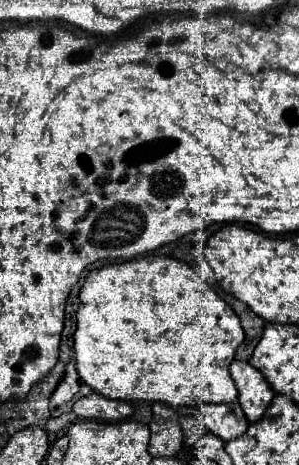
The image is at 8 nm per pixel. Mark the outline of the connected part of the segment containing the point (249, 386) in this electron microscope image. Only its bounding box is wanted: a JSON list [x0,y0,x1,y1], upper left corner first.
[230,361,274,423]

